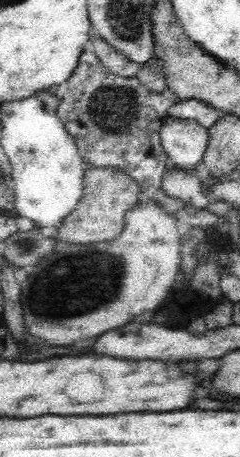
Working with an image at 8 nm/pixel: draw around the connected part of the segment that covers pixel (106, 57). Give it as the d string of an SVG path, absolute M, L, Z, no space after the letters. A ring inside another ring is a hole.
M97 36L90 37L89 46L94 50L99 61L111 74L124 78L132 78L137 75L137 72L142 66L129 61L123 54L120 54L114 47L111 47L104 39L97 38Z

